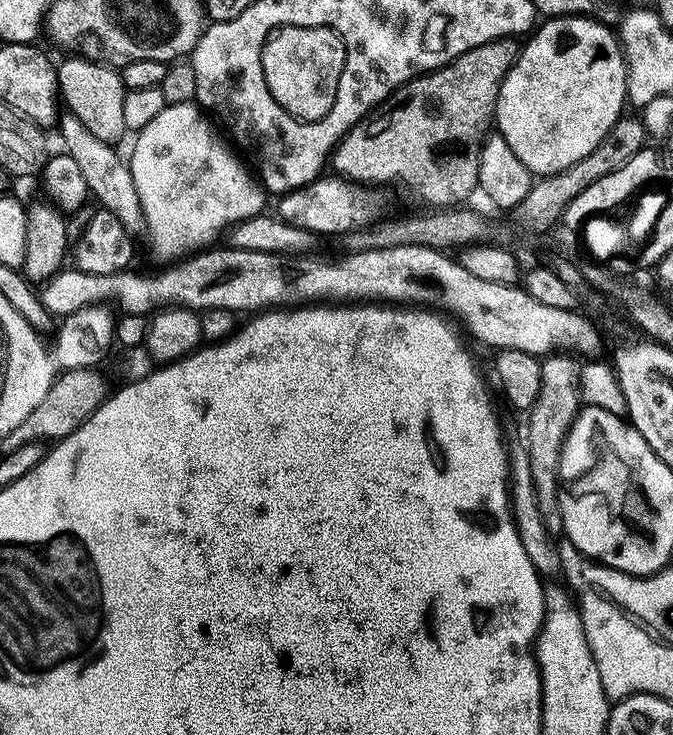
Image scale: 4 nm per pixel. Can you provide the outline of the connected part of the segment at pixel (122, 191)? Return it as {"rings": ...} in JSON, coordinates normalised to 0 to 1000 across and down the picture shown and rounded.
{"rings":[[[103,152],[94,154],[86,165],[88,174],[98,199],[97,205],[113,218],[134,256],[135,265],[144,269],[141,273],[155,282],[156,287],[169,290],[184,310],[198,321],[205,321],[207,317],[210,320],[218,305],[195,227],[186,219],[181,220],[165,197],[141,188],[113,156]]]}

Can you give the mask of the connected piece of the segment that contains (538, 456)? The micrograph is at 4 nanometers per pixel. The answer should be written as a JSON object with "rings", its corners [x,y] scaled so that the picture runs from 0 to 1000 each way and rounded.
{"rings":[[[820,482],[807,491],[804,503],[804,536],[788,559],[785,600],[782,608],[788,623],[788,645],[793,650],[793,672],[799,675],[799,694],[811,710],[811,721],[826,732],[837,725],[838,706],[832,698],[835,673],[835,614],[850,577],[865,559],[862,539],[863,497],[856,497],[844,482]]]}

